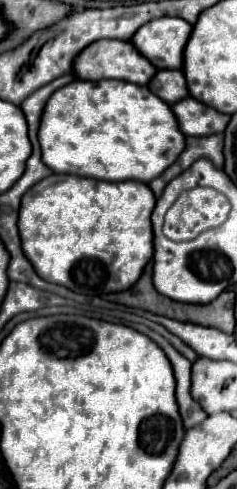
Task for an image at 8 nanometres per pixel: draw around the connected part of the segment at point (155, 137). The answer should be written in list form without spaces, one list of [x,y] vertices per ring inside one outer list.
[[[75,80],[73,84],[59,88],[43,108],[37,136],[41,144],[41,160],[53,172],[93,176],[113,182],[131,178],[139,182],[153,180],[153,176],[159,176],[169,164],[173,164],[173,160],[177,160],[185,142],[177,118],[171,114],[171,106],[153,96],[147,86],[135,86],[123,80]]]

